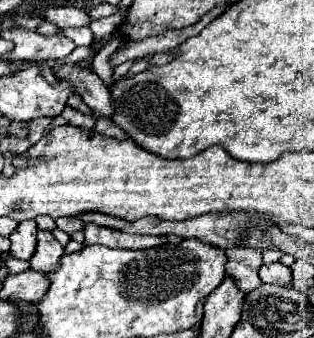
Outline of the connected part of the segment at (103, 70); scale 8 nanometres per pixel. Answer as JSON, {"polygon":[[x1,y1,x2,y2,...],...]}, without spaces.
{"polygon":[[114,33,108,43,94,56,91,66,93,71,104,81,106,87,110,89,114,85,112,73,114,67,110,64,110,56,121,45,122,38,118,33]]}

